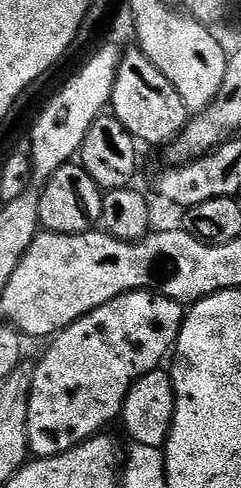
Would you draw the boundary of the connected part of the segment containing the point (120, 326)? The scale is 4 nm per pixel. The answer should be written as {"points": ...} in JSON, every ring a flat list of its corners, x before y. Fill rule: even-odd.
{"points":[[155,290,128,292,125,296,98,306,90,314,81,316,63,332,56,333,44,357,36,364,34,386,28,407,28,450,33,457,47,458,69,452,85,444,93,436,101,435,112,419,124,410,126,394,138,378,153,372,169,359,186,315,185,305]]}

